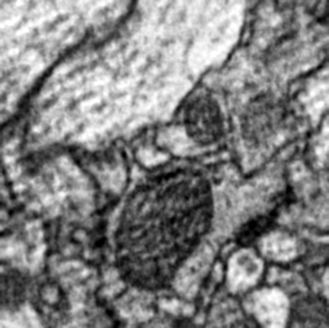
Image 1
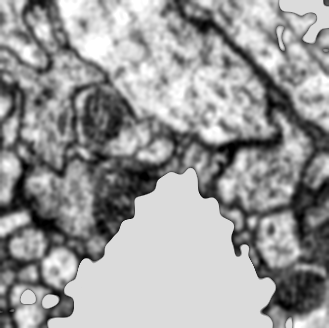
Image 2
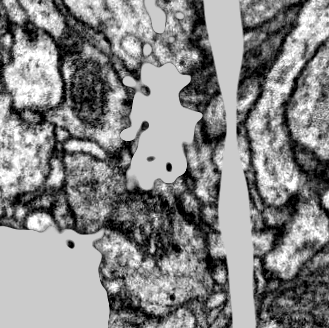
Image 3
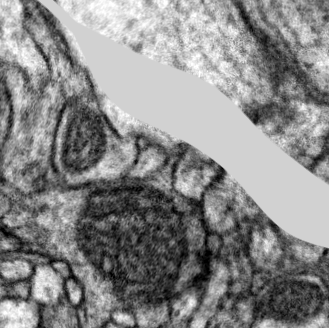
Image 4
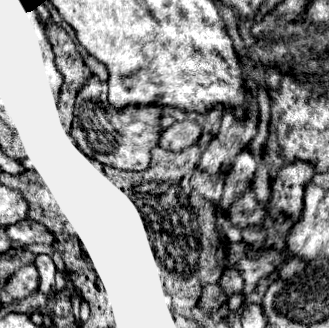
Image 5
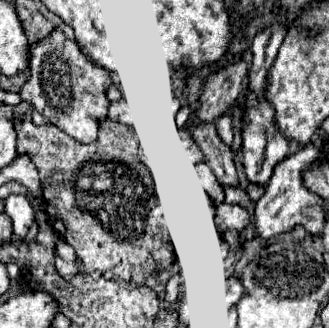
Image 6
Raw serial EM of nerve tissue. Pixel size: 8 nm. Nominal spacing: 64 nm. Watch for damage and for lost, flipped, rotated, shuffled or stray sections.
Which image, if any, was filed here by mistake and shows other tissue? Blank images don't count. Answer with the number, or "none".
none

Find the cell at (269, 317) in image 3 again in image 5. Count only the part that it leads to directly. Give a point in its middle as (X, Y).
(304, 314)

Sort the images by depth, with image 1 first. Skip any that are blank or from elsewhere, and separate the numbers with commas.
1, 2, 4, 5, 6, 3

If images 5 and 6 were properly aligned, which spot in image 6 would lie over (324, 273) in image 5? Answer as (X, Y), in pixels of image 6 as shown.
(300, 247)

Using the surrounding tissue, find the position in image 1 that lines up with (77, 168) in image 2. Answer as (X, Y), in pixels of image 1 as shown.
(228, 170)

